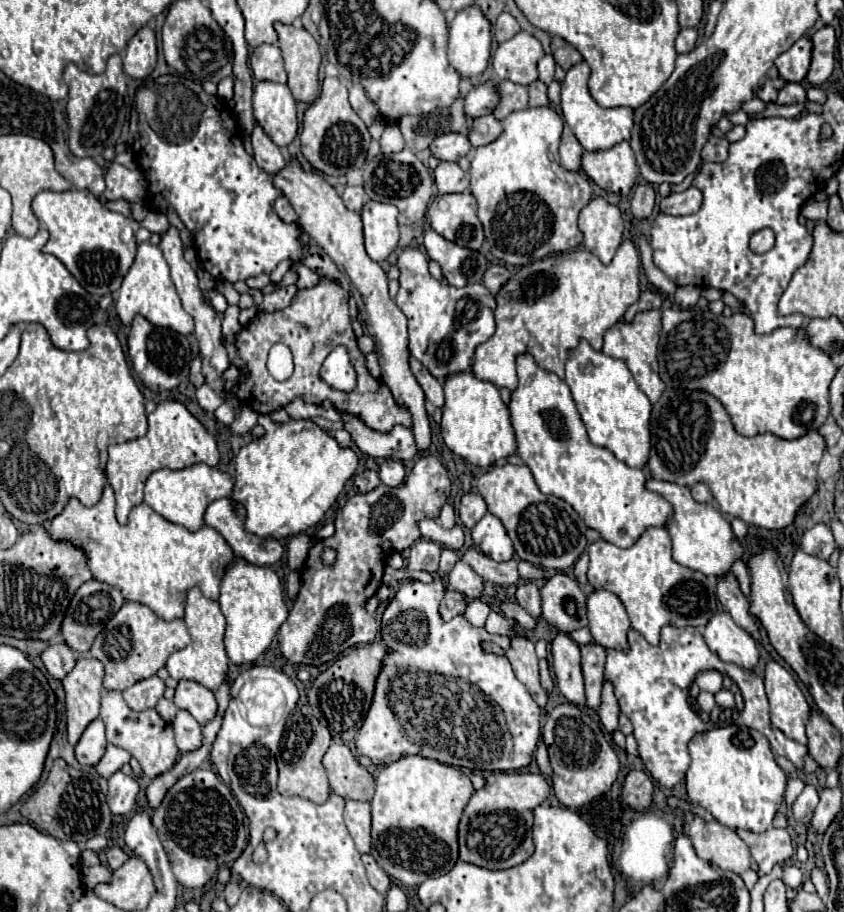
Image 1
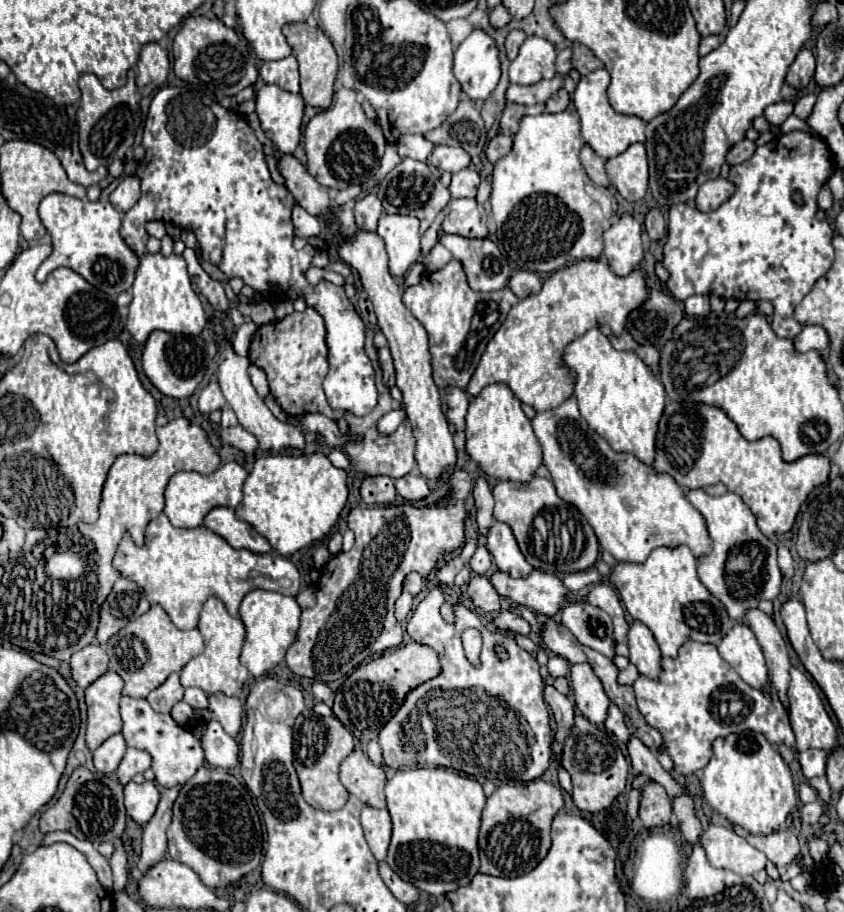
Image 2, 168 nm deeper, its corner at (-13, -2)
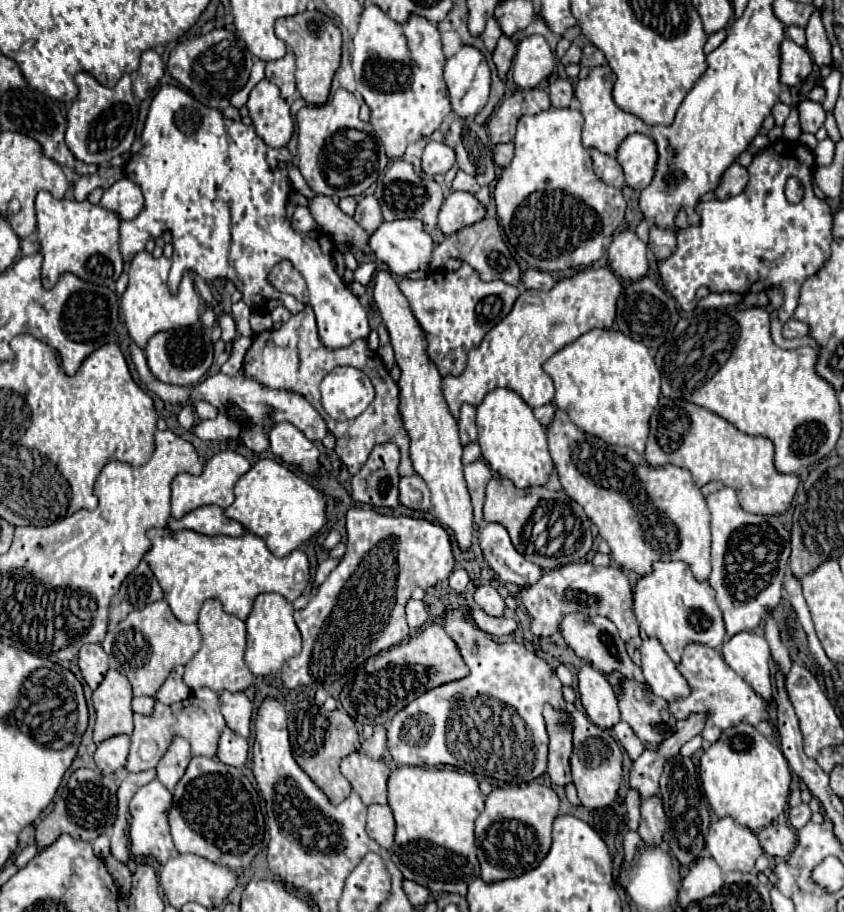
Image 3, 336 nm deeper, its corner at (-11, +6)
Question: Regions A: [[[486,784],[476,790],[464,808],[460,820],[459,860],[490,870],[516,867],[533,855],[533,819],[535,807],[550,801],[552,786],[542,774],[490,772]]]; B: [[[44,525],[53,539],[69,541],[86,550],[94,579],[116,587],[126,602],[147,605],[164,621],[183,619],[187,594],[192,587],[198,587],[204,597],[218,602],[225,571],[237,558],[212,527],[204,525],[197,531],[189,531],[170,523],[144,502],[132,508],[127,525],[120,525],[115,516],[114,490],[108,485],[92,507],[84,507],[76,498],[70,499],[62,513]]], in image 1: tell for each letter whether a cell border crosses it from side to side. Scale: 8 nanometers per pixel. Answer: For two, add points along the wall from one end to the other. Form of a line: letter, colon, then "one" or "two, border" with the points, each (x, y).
A: one
B: one

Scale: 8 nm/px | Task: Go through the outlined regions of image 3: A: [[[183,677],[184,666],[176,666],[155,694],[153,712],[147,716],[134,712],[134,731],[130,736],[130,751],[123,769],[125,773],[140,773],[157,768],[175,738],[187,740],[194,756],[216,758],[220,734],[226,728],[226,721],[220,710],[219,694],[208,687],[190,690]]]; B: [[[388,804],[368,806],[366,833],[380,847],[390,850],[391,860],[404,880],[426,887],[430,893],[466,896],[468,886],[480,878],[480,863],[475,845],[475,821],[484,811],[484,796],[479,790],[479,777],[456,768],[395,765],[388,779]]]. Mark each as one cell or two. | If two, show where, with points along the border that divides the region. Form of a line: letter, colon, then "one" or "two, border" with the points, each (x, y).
A: two, border (192, 690), (183, 700), (171, 704), (165, 704), (155, 699)
B: two, border (388, 804), (395, 824), (393, 844), (390, 850)

